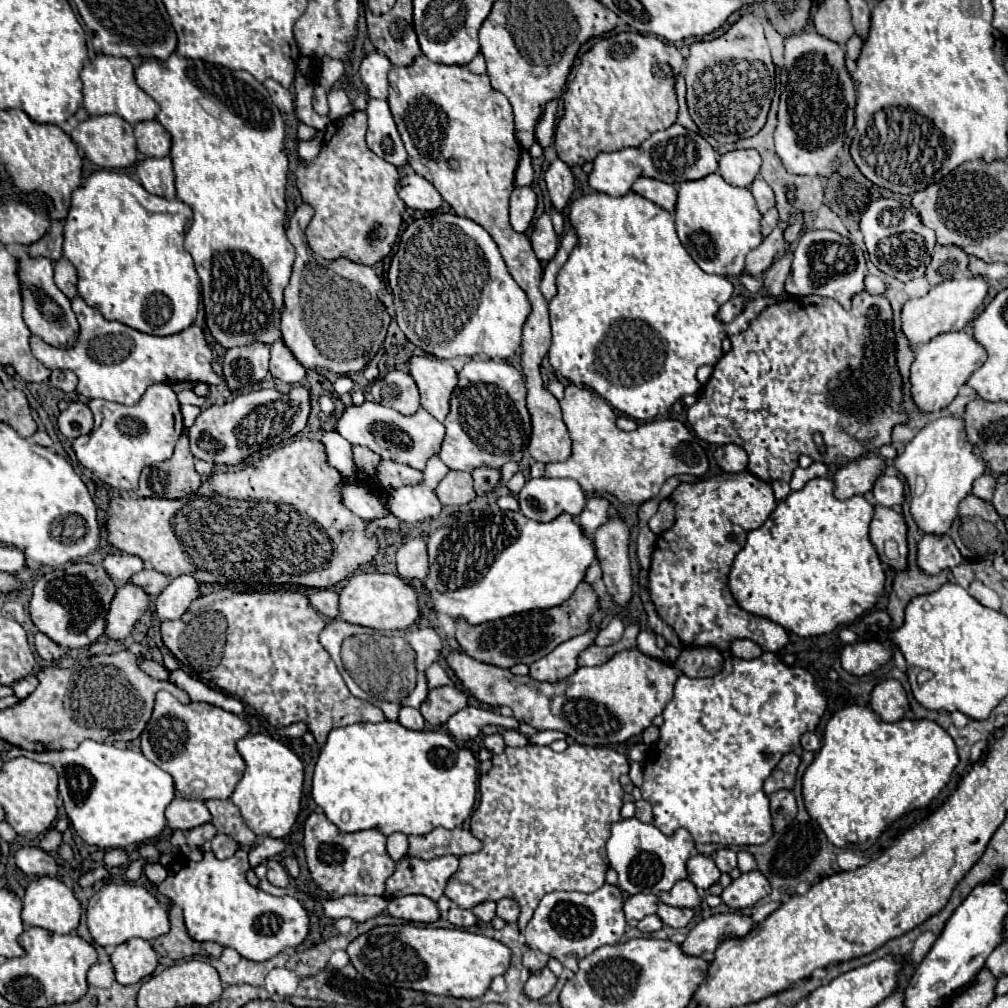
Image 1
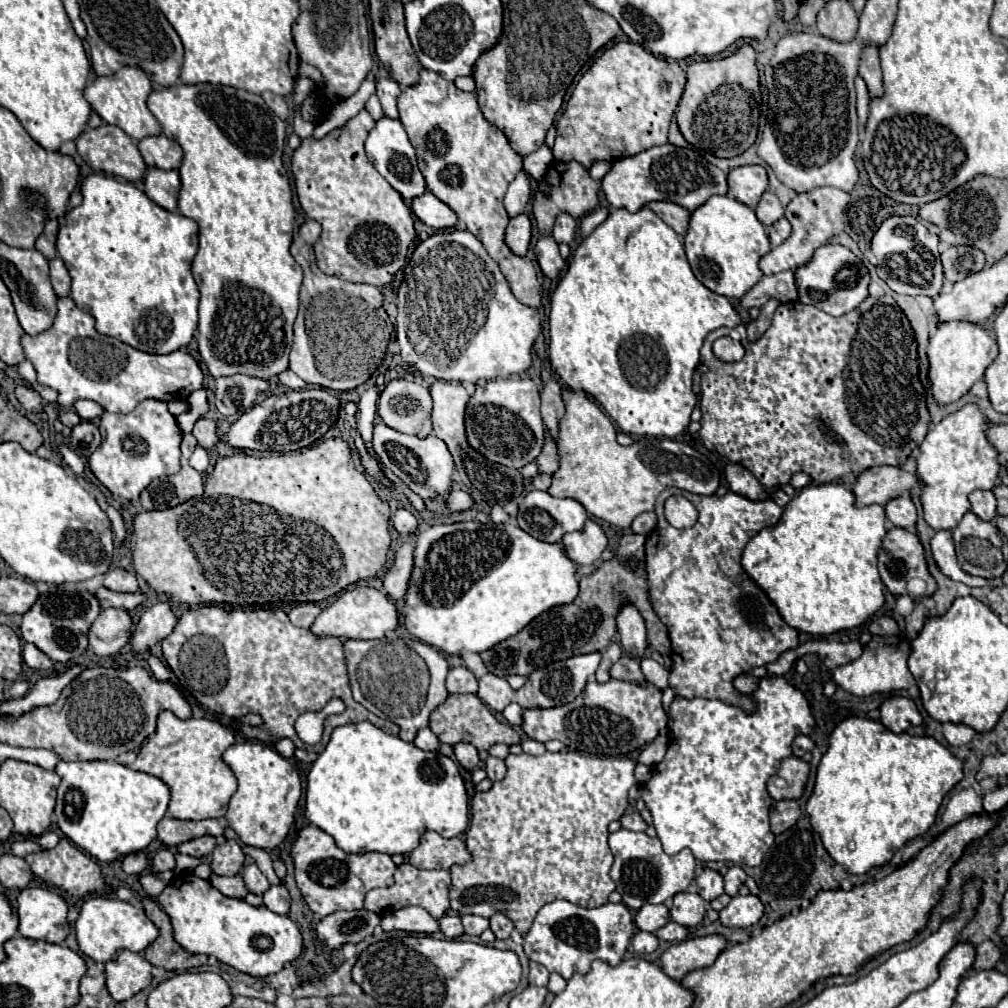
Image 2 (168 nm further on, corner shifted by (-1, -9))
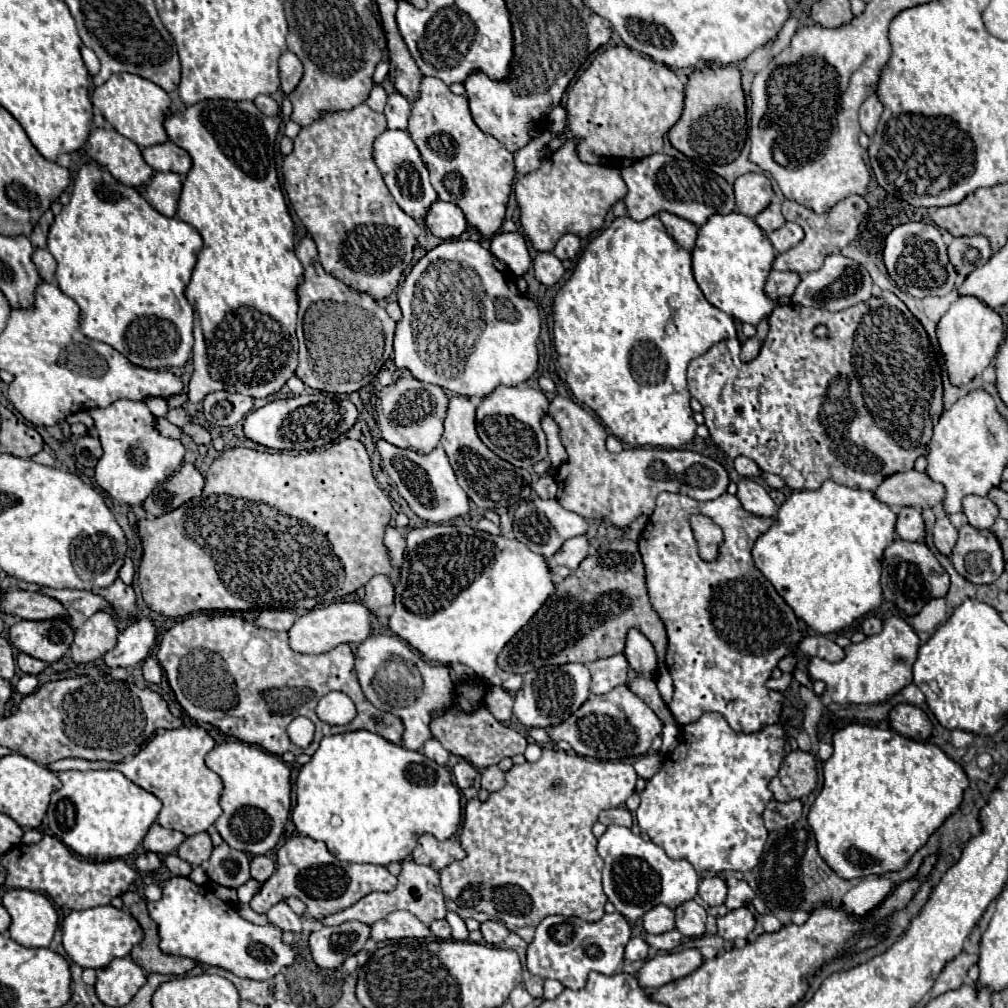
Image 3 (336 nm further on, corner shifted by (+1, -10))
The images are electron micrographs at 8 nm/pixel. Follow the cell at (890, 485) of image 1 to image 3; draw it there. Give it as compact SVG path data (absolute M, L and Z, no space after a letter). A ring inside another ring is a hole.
M906 506L900 510L896 518L896 534L908 542L916 542L924 536L924 520L918 508Z

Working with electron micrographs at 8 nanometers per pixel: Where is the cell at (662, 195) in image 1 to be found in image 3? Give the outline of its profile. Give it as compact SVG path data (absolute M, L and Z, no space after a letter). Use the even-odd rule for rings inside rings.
M658 212L658 218L662 220L662 224L666 226L666 232L686 250L692 250L696 236L698 236L698 226L676 216L670 212Z

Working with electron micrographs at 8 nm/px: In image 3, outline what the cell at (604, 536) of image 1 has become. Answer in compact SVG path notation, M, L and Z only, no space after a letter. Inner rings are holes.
M630 628L626 634L626 648L624 648L624 656L628 660L628 664L642 676L652 678L656 672L656 652L654 646L650 644L650 640L640 632Z

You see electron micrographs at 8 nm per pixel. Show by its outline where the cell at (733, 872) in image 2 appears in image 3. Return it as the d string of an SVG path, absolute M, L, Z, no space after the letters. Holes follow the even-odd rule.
M738 880L734 886L728 888L728 896L724 904L728 910L734 910L740 906L746 906L752 898L754 898L754 890L744 880Z

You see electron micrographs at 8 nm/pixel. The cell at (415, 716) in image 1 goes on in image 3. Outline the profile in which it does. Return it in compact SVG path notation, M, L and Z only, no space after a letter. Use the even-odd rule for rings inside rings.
M430 738L430 740L424 744L422 752L424 752L430 760L434 760L434 762L438 762L438 764L442 764L442 766L446 766L448 756L450 756L450 752L444 750L444 746L442 746L436 738Z

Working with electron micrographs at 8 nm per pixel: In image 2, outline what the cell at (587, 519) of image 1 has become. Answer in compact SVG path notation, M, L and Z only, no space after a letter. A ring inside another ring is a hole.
M592 519L586 521L582 531L566 533L562 539L562 547L566 547L566 557L570 557L578 565L592 565L596 559L600 559L606 543L606 535Z

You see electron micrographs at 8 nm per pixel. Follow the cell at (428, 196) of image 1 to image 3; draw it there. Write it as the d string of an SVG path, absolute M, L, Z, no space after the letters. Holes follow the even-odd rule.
M436 200L434 206L430 206L424 222L430 228L430 232L442 240L458 238L468 228L462 210L456 204L442 200Z

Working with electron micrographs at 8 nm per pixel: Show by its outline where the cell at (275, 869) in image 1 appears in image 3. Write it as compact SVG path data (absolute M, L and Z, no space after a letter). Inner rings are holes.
M278 902L274 904L268 912L266 912L268 920L278 926L280 930L292 930L292 932L300 932L302 930L302 920L296 916L296 912L286 904L286 902Z

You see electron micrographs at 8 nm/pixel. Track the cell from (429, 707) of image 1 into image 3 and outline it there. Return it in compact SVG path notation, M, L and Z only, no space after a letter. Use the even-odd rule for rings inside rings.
M452 704L448 710L444 710L444 714L440 714L438 718L432 718L430 732L448 752L462 756L476 768L488 768L492 764L498 764L506 756L512 758L514 754L524 754L526 744L528 744L522 734L498 722L484 706L478 706L472 712L464 712Z

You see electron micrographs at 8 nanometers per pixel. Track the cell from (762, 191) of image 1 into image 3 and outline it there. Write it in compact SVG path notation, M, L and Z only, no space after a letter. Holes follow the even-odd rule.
M772 202L766 210L762 210L762 212L754 218L754 222L756 222L764 232L772 232L772 230L780 228L786 220L784 220L784 216L782 216L782 212L780 212L780 204L778 204L778 202Z

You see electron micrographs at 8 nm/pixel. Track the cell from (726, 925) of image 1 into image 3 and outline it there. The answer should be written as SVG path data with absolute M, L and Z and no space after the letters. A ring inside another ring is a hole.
M686 948L680 952L658 954L646 960L638 972L638 982L642 988L660 988L672 980L684 978L702 964L702 952L698 948Z

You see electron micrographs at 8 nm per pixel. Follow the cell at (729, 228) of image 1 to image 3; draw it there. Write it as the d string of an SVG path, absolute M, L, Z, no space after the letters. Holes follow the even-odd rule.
M740 212L712 214L708 222L698 228L698 238L692 248L692 270L700 290L712 306L738 318L740 322L756 326L776 306L790 302L790 298L772 302L762 290L774 258L776 250L772 242L762 230L758 230L758 224L750 216Z

